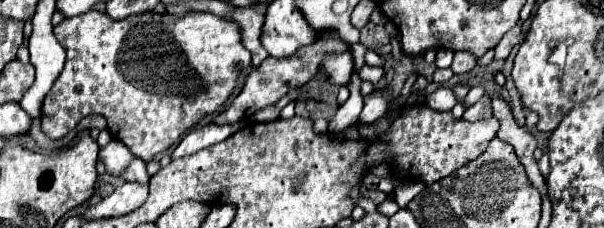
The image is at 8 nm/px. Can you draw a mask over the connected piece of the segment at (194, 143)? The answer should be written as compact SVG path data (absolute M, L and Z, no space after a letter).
M243 122L237 124L229 124L229 126L219 126L219 124L207 124L201 128L191 130L181 142L179 146L171 152L171 158L183 158L183 156L191 156L193 152L213 146L217 142L223 142L225 138L229 138L231 134L235 134L239 128L243 126Z

